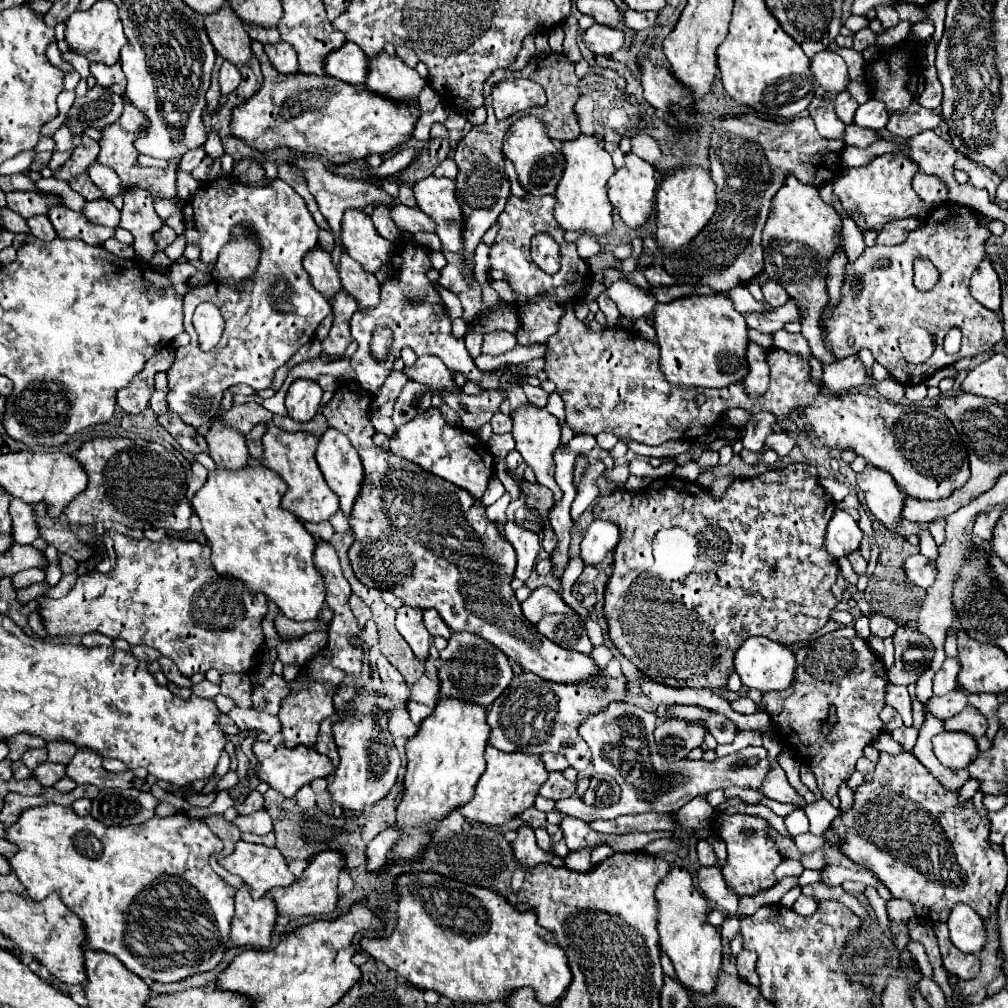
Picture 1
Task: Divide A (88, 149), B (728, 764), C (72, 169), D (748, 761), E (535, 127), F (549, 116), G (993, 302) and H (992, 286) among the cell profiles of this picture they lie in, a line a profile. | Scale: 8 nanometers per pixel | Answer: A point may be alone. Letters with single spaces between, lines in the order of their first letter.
A C
B D
E
F
G H

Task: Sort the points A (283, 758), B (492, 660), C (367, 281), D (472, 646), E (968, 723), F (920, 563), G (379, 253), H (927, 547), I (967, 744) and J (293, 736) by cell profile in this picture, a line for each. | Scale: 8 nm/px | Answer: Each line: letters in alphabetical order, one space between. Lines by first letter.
A
B D
C
E
F
G
H
I
J

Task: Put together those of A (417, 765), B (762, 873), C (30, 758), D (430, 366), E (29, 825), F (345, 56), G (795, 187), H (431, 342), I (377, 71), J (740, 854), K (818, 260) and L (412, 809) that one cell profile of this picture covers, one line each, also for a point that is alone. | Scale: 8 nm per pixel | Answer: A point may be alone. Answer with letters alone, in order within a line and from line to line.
A L
B J
C
D
E
F
G K
H
I

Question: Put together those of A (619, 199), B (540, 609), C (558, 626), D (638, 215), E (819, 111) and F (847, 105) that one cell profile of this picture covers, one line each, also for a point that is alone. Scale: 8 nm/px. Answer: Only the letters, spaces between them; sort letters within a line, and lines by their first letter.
A D
B
C
E
F

